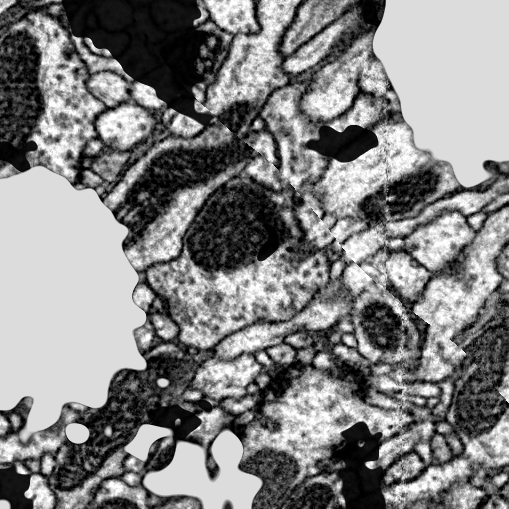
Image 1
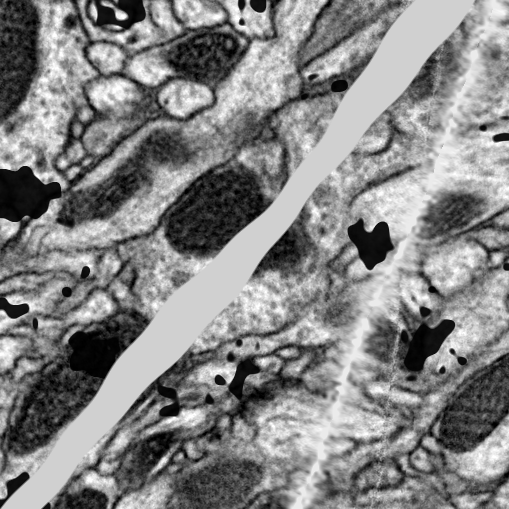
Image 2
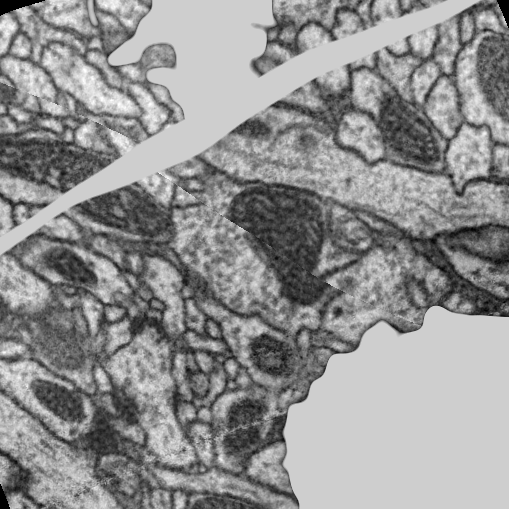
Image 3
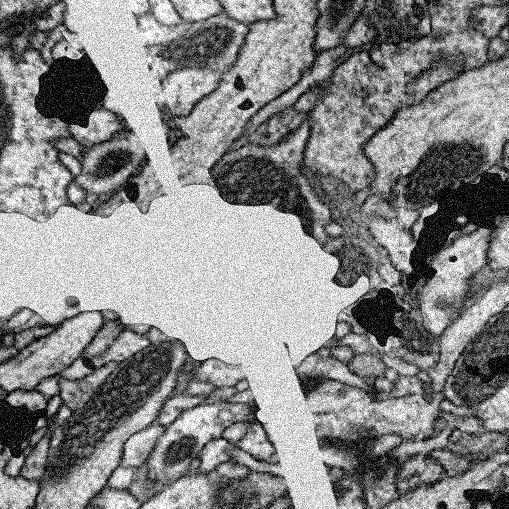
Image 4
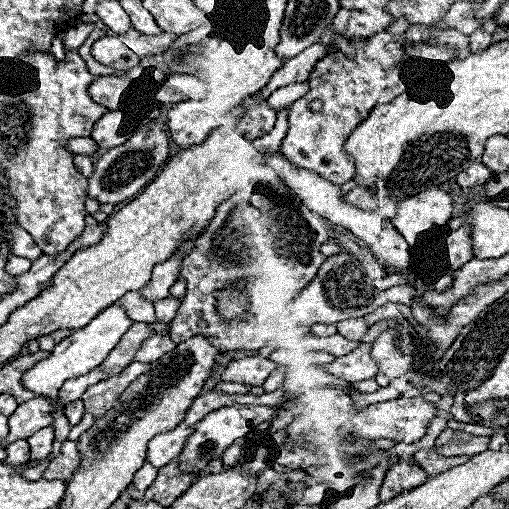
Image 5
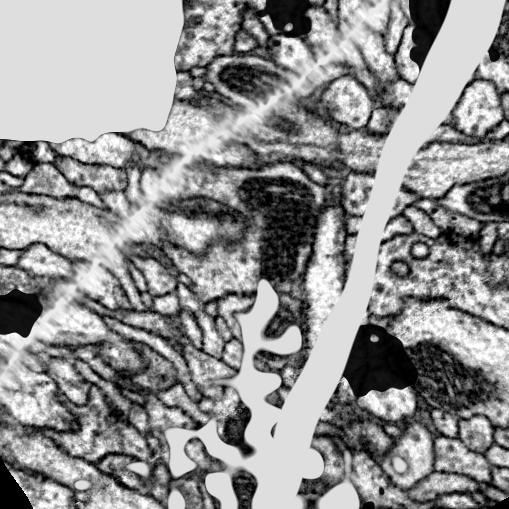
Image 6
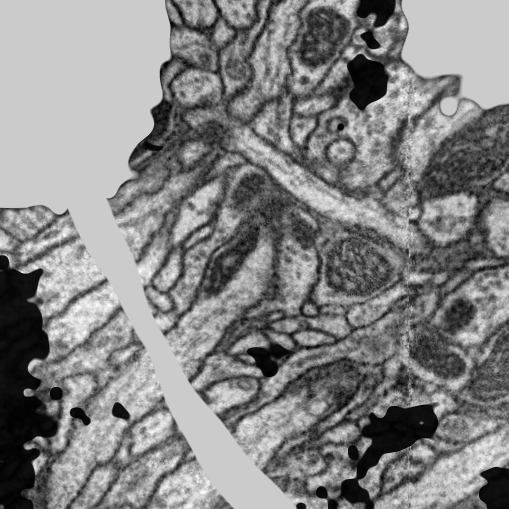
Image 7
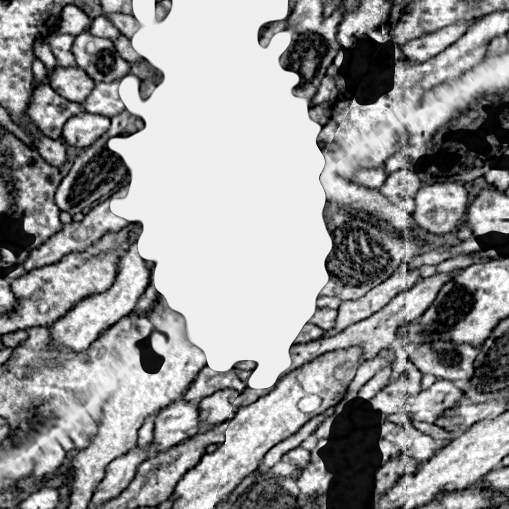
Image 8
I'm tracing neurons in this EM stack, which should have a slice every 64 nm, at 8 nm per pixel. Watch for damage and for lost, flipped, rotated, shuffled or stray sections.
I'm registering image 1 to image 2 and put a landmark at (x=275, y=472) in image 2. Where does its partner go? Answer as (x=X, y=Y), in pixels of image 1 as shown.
(x=306, y=463)

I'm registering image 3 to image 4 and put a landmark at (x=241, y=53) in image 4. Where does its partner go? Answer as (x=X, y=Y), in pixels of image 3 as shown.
(x=413, y=172)

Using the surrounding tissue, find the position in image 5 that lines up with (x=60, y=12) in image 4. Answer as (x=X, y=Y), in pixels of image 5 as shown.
(x=89, y=4)

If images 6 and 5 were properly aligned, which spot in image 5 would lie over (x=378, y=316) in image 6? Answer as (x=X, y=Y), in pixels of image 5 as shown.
(x=350, y=178)

